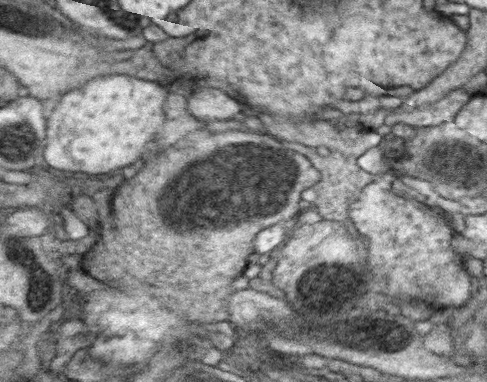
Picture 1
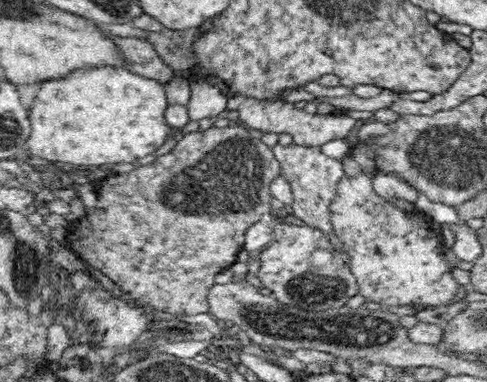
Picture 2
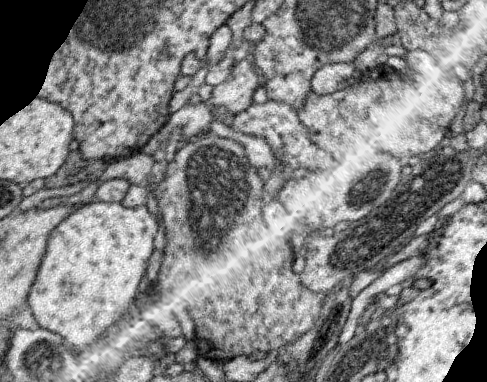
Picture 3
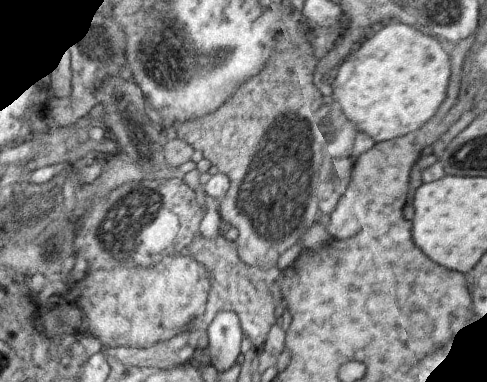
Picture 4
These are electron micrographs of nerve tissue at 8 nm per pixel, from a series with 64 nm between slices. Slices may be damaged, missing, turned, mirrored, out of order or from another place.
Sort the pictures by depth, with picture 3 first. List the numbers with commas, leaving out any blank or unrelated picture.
3, 2, 1, 4

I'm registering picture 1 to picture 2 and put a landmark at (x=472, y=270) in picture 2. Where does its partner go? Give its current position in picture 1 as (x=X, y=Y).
(x=486, y=260)

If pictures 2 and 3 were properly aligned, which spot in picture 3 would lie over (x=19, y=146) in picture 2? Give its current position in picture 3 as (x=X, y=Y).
(x=64, y=354)

